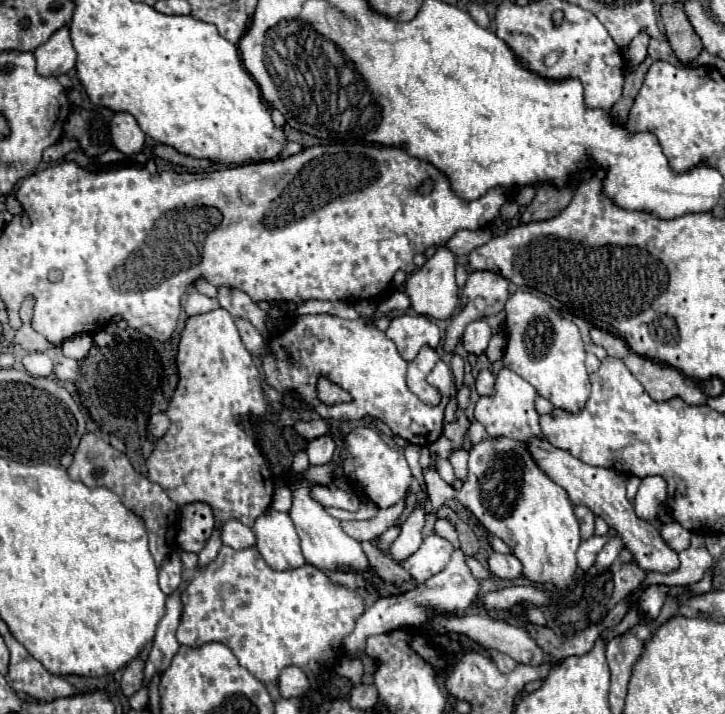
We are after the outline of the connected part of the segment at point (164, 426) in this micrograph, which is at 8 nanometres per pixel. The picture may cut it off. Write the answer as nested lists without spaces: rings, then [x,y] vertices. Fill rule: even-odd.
[[[158,412],[150,418],[150,424],[148,424],[150,432],[156,436],[156,438],[162,438],[166,434],[166,430],[170,428],[170,420],[166,416],[166,412]]]

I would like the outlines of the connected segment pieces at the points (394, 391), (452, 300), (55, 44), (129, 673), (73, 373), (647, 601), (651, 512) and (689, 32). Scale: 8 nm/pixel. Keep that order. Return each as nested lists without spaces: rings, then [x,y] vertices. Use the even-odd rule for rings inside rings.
[[[360,300],[356,306],[356,312],[360,314],[360,318],[356,320],[344,320],[338,316],[330,316],[330,314],[318,314],[318,316],[298,316],[294,320],[294,324],[268,340],[268,354],[260,356],[262,362],[262,372],[264,378],[268,382],[268,386],[276,388],[278,392],[286,394],[296,394],[300,400],[308,402],[314,406],[314,410],[324,418],[324,420],[360,420],[366,416],[372,416],[380,422],[384,422],[386,426],[392,428],[392,432],[412,444],[420,444],[420,446],[428,446],[432,442],[436,442],[442,434],[442,422],[444,422],[444,406],[450,398],[450,384],[452,384],[452,370],[444,364],[438,362],[434,366],[434,370],[428,374],[428,384],[432,384],[434,388],[438,388],[442,392],[442,402],[438,406],[430,406],[426,402],[422,402],[416,394],[412,394],[406,388],[406,362],[402,360],[402,356],[398,354],[394,342],[390,338],[386,338],[384,332],[380,332],[378,328],[374,328],[370,324],[374,312],[376,312],[376,304],[372,300]],[[318,376],[326,376],[328,380],[336,382],[338,386],[342,386],[346,392],[350,392],[352,402],[348,404],[336,404],[336,406],[326,406],[316,398],[316,380]]]
[[[440,246],[436,254],[416,274],[408,278],[406,294],[410,296],[416,314],[436,320],[448,320],[454,316],[458,308],[458,284],[454,278],[454,270],[456,270],[456,254],[450,248]]]
[[[68,26],[60,28],[50,36],[50,40],[36,48],[36,70],[40,76],[62,76],[74,68],[76,52],[70,42]]]
[[[136,656],[126,668],[124,668],[124,674],[122,674],[122,682],[120,682],[120,690],[124,696],[132,696],[140,686],[142,686],[142,680],[144,680],[144,662],[140,656]]]
[[[62,356],[58,360],[58,364],[54,366],[54,374],[60,382],[74,382],[76,376],[78,376],[78,362],[72,360],[72,358]]]
[[[650,586],[650,588],[646,588],[646,592],[638,600],[640,608],[644,612],[648,612],[650,618],[656,618],[662,604],[664,604],[664,600],[666,600],[666,592],[668,592],[668,586]]]
[[[660,476],[644,478],[634,498],[636,516],[640,516],[646,522],[658,520],[658,516],[666,510],[664,500],[666,500],[666,482]]]
[[[662,4],[660,16],[664,22],[666,38],[674,54],[678,56],[678,60],[682,60],[684,64],[694,60],[702,50],[702,42],[700,42],[700,36],[694,32],[692,24],[688,22],[684,10],[672,4]]]

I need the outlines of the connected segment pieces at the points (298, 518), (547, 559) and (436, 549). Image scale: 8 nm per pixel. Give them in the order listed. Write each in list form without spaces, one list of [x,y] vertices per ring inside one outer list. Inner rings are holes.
[[[298,452],[298,454],[294,456],[294,460],[292,460],[292,466],[290,466],[290,478],[286,478],[286,480],[282,482],[282,484],[292,492],[292,508],[290,508],[288,516],[290,516],[290,520],[294,522],[294,528],[296,528],[296,532],[298,532],[298,536],[300,536],[302,554],[304,554],[304,558],[306,558],[308,564],[312,564],[312,566],[316,566],[316,568],[320,568],[320,570],[326,570],[326,574],[328,574],[334,582],[338,582],[338,584],[342,584],[342,586],[348,586],[348,588],[360,590],[360,588],[364,588],[364,582],[360,580],[360,576],[348,574],[348,572],[332,572],[332,570],[338,570],[338,568],[370,570],[368,558],[364,556],[364,552],[362,552],[362,548],[360,548],[360,542],[354,540],[354,538],[350,538],[350,536],[342,530],[340,520],[334,518],[334,516],[330,516],[330,514],[326,512],[326,508],[324,508],[318,500],[314,500],[314,498],[310,496],[312,482],[302,476],[308,468],[310,468],[310,464],[308,464],[306,452]]]
[[[498,438],[480,442],[470,450],[468,476],[456,498],[486,526],[488,532],[504,540],[522,562],[522,578],[570,592],[576,580],[576,550],[580,528],[572,512],[572,502],[564,488],[554,484],[532,460],[524,442]]]
[[[426,536],[424,544],[416,554],[412,554],[402,566],[418,580],[426,582],[430,576],[440,572],[452,556],[452,544],[440,536]]]

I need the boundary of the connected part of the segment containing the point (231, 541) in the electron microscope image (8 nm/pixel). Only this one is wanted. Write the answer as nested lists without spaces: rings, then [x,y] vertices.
[[[226,520],[220,528],[220,538],[226,546],[232,546],[234,550],[250,548],[256,542],[252,530],[248,526],[244,526],[242,522],[238,522],[238,520]]]

